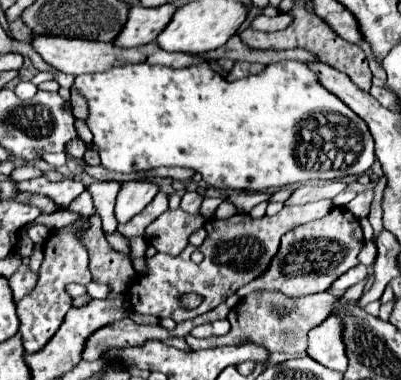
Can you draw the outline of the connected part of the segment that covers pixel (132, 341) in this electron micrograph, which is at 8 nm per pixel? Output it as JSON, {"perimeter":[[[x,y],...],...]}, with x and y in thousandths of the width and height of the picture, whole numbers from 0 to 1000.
{"perimeter":[[[551,800],[541,811],[531,811],[521,826],[501,826],[471,847],[451,847],[436,858],[436,868],[411,868],[406,858],[352,858],[342,847],[332,847],[327,837],[307,837],[292,842],[272,858],[257,858],[247,868],[237,868],[237,879],[227,879],[212,895],[212,916],[202,942],[207,947],[242,947],[252,942],[252,932],[262,932],[277,916],[312,916],[312,911],[352,911],[367,895],[416,895],[421,884],[466,884],[486,858],[516,853],[516,847],[536,847],[551,837],[566,837],[566,826],[576,821],[576,811],[566,800]]]}

